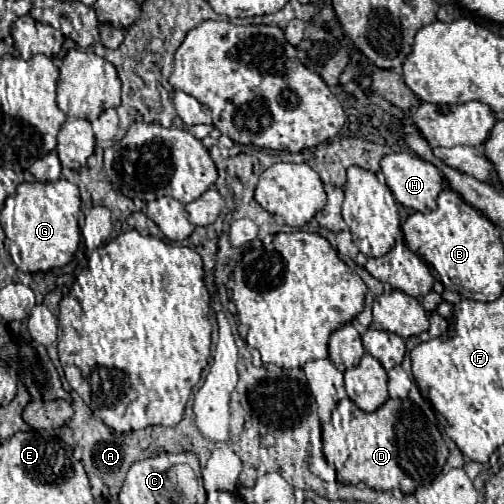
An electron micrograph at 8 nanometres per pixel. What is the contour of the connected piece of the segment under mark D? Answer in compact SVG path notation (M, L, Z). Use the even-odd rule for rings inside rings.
M349 394L337 404L331 420L323 424L323 452L329 464L337 470L337 482L341 484L367 484L373 490L401 490L411 494L415 488L429 484L443 468L447 460L447 446L439 434L439 430L423 416L421 408L411 400L393 400L389 398L379 410L367 414L359 410Z

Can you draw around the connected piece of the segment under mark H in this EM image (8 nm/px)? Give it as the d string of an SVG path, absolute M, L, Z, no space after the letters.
M397 152L397 154L387 154L381 160L381 172L399 204L415 212L429 212L437 208L437 196L441 192L443 178L441 178L441 172L431 162L425 162L419 156L413 156L409 152Z

